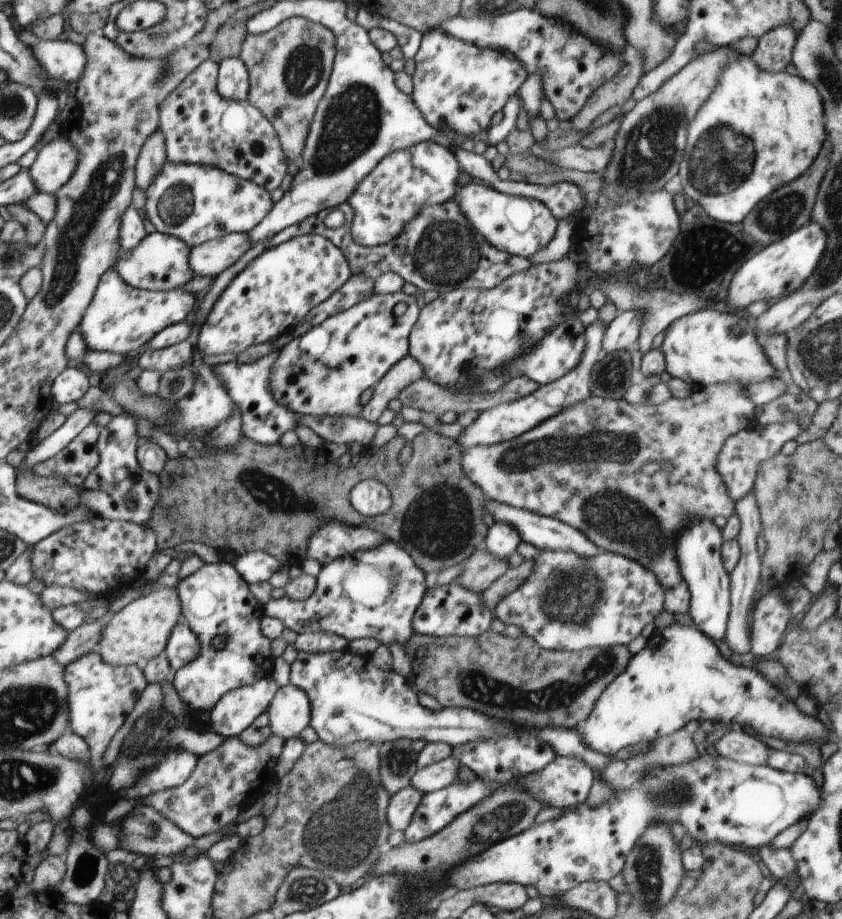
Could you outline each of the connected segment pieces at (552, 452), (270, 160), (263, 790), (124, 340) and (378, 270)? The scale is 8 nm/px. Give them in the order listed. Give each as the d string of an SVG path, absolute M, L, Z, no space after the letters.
M716 383L707 387L698 387L690 397L677 399L671 397L659 405L630 404L624 399L612 400L597 397L595 394L588 397L584 402L572 405L564 409L560 414L541 422L536 428L517 436L509 441L499 442L493 445L476 445L461 451L461 465L466 476L477 484L488 500L496 500L498 503L506 503L506 506L519 507L522 510L535 511L541 515L558 519L580 529L602 551L610 551L627 556L629 559L638 561L643 567L653 570L659 578L659 583L665 588L664 609L670 614L686 614L690 608L690 593L686 581L680 572L680 567L675 554L677 534L692 519L713 519L715 516L730 516L735 512L735 502L729 497L726 485L721 474L715 469L715 460L721 451L724 441L730 435L735 435L755 418L756 405L743 393L746 385L734 383Z
M208 58L194 69L159 108L157 127L163 132L168 163L214 165L251 180L268 192L281 186L288 158L270 121L252 103L227 101L217 91L219 64Z
M270 735L263 743L247 745L238 737L224 739L214 750L197 757L196 768L179 787L166 789L143 798L121 798L106 809L105 819L117 821L128 815L137 804L151 806L174 826L194 838L228 828L238 813L250 806L251 802L266 794L276 781L275 766L281 757L285 740L278 735Z
M109 269L101 278L96 296L78 331L90 351L122 353L131 357L139 353L140 346L150 342L161 330L184 321L190 312L194 314L198 303L196 295L183 288L169 291L134 288L117 271Z
M452 200L440 204L422 205L417 210L413 221L408 221L398 237L386 244L365 247L358 244L352 236L351 224L353 208L348 201L338 208L345 214L345 223L341 228L328 229L324 218L331 210L321 210L314 216L305 218L298 224L290 225L271 239L268 247L286 242L298 235L322 235L330 239L348 259L352 274L364 275L375 279L381 274L393 272L402 276L420 290L434 290L438 294L456 289L491 289L505 281L511 274L522 272L533 264L527 257L512 256L499 251L482 236L478 236L474 227L460 212L458 205Z

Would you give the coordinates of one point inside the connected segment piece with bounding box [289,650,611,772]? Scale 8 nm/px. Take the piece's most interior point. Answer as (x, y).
(352, 700)

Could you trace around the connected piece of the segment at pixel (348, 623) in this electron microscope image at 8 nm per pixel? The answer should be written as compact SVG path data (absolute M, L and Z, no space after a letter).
M387 540L375 549L366 549L347 555L324 565L317 576L314 594L303 601L295 601L285 596L270 599L265 604L265 614L278 618L286 628L296 634L325 632L343 636L349 641L354 639L373 638L379 644L401 644L406 648L408 640L414 634L413 618L416 609L421 605L426 592L425 572L420 570L412 557L396 543Z

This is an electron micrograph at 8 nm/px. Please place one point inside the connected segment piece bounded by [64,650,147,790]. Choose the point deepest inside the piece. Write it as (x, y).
(102, 695)

